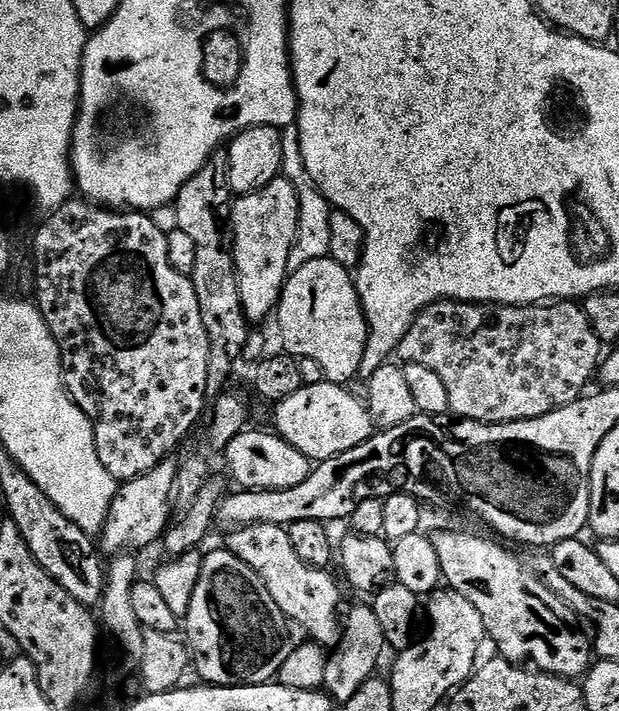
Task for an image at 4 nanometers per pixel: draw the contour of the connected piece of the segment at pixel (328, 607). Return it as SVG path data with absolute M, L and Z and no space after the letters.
M245 524L233 527L229 532L232 533L228 536L227 551L242 558L242 562L246 562L246 566L250 566L250 570L254 570L258 574L258 578L262 578L266 590L270 590L270 598L274 598L274 602L278 602L285 617L293 625L301 624L312 635L309 637L315 643L322 644L329 650L335 649L336 645L340 643L342 635L342 608L340 612L340 588L336 585L335 578L331 576L331 571L306 566L306 562L302 562L302 558L298 558L298 554L294 554L294 545L291 544L288 537L287 527L278 524Z

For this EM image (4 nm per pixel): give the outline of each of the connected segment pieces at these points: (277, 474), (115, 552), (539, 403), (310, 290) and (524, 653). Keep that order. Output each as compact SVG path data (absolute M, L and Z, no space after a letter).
M246 430L234 438L234 442L222 449L224 464L228 467L228 472L232 475L235 487L240 490L290 490L294 486L306 482L310 478L314 467L313 461L302 454L302 450L294 450L290 442L286 442L281 436L277 436L275 431L252 432Z
M169 458L154 470L133 480L125 480L117 487L112 509L108 512L108 521L104 523L104 531L98 536L98 547L105 557L111 558L136 550L132 548L148 548L168 531L168 519L172 516L172 508L174 509L177 467L177 461Z
M440 300L414 318L406 338L396 348L396 356L401 365L426 366L442 378L450 394L448 411L453 417L483 424L509 424L542 418L585 395L584 387L594 380L600 367L602 345L594 326L590 326L590 318L576 302L463 304L461 300Z
M330 258L306 262L306 266L291 273L284 284L274 313L275 320L287 355L304 362L313 360L327 383L347 385L348 380L357 379L366 354L368 323L349 269L338 266L338 262Z
M464 532L431 533L430 539L434 550L438 550L443 583L451 591L462 594L462 598L482 614L487 639L496 643L500 651L497 653L503 659L517 666L529 664L551 676L565 678L583 677L592 667L592 638L579 614L570 610L522 561L500 545Z

